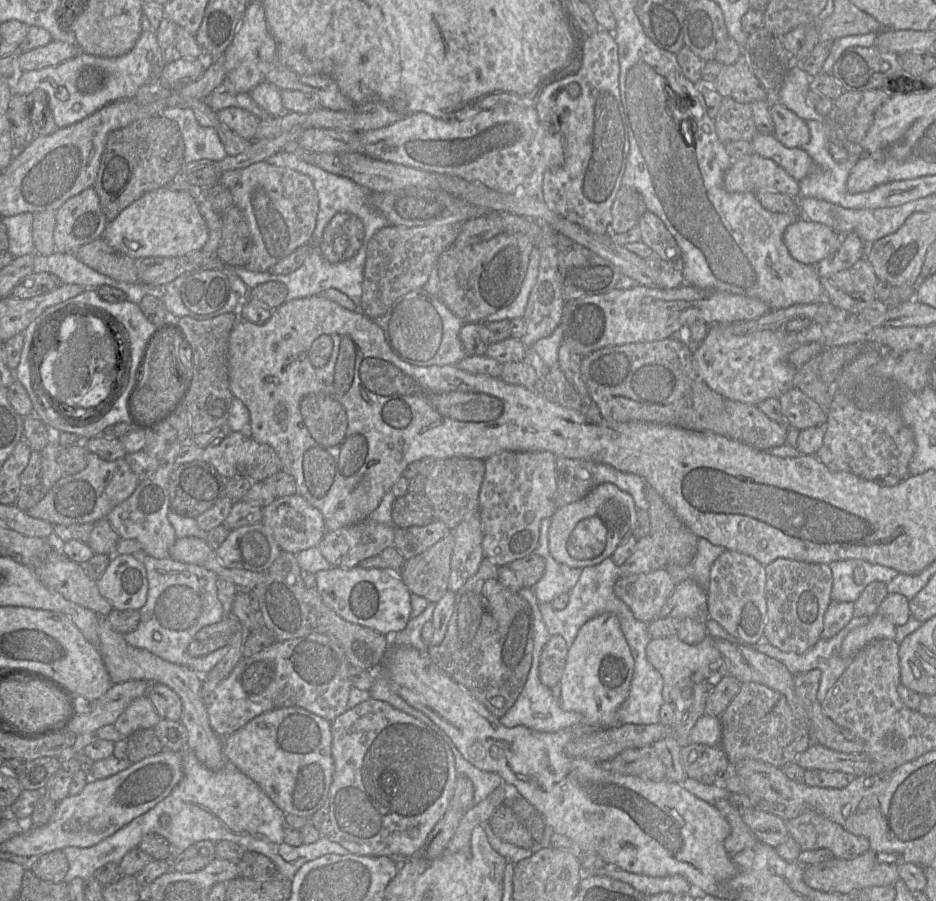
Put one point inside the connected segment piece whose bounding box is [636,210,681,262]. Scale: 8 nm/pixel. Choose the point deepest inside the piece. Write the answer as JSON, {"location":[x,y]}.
{"location":[654,234]}

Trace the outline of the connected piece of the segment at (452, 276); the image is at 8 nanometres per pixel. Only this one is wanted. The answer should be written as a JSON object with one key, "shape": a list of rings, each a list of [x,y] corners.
{"shape":[[[506,233],[463,248],[451,245],[437,262],[440,300],[464,323],[484,322],[487,316],[510,305],[519,294],[534,247],[527,236]]]}

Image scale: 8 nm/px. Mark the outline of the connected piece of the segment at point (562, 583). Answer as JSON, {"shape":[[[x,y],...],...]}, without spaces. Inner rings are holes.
{"shape":[[[551,517],[544,518],[541,521],[538,545],[533,551],[533,553],[540,555],[545,560],[543,576],[536,584],[530,587],[540,604],[551,603],[559,594],[569,593],[582,573],[582,568],[560,564],[551,556],[548,548],[550,523]]]}

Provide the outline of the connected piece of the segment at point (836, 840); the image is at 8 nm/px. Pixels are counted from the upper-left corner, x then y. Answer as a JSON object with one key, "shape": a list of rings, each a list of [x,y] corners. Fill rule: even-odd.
{"shape":[[[813,810],[802,812],[786,821],[786,825],[802,851],[828,849],[836,859],[851,860],[870,850],[866,837],[848,832]]]}

